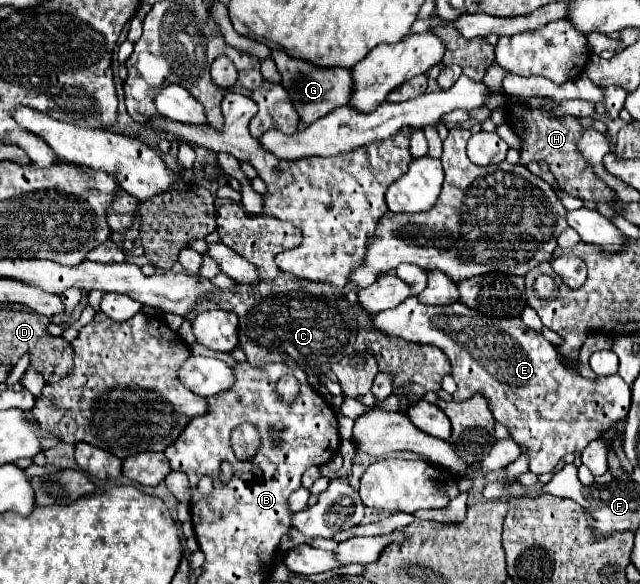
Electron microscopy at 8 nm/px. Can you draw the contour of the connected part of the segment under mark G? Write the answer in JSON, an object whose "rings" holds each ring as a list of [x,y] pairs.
{"rings":[[[273,49],[271,51],[273,61],[277,63],[277,69],[281,73],[281,85],[289,93],[293,107],[297,109],[301,121],[313,123],[321,119],[321,115],[327,115],[335,107],[347,105],[351,95],[353,95],[353,77],[349,69],[343,67],[317,67],[309,61],[289,57],[285,51]]]}

